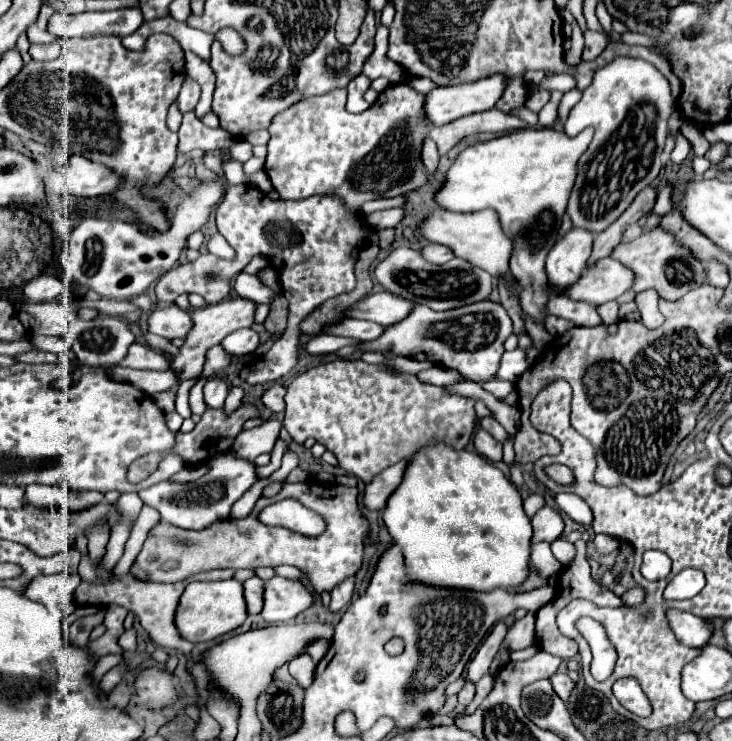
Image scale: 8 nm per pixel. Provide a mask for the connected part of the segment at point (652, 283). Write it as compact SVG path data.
M653 226L653 228L645 230L645 234L641 238L637 238L635 242L619 244L617 250L613 252L613 258L621 260L625 266L629 266L635 272L635 286L633 286L635 292L653 288L653 290L657 290L657 294L663 300L679 300L689 290L707 284L705 262L697 260L689 248L685 248L677 242L673 232L669 232L661 226Z

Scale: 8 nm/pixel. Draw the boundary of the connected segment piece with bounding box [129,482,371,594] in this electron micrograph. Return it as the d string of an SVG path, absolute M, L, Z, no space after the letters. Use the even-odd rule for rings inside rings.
M299 482L299 484L285 484L283 490L277 494L277 500L283 498L295 498L303 506L319 512L327 522L327 530L317 538L307 538L287 528L263 526L257 520L257 514L263 510L263 506L273 504L275 496L259 498L253 512L247 518L219 520L203 530L183 530L163 522L155 524L149 530L147 540L139 556L135 558L129 574L149 582L179 582L185 580L187 576L213 568L259 568L259 566L275 568L281 564L293 564L303 572L307 572L309 584L319 594L323 590L335 588L347 576L353 576L361 568L365 538L371 532L369 520L363 516L359 506L359 488L339 486L339 484L321 486L317 482L309 484Z

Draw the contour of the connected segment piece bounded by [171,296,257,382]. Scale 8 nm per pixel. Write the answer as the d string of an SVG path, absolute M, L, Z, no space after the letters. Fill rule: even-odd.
M227 298L225 302L213 304L213 306L205 306L203 310L195 310L191 312L191 318L195 322L193 330L187 334L185 344L181 346L181 354L173 358L171 362L171 370L177 374L177 378L183 380L191 380L201 376L203 372L203 364L205 364L205 354L211 346L219 344L227 334L239 330L239 328L251 328L255 322L255 302L253 300L245 300L245 298Z

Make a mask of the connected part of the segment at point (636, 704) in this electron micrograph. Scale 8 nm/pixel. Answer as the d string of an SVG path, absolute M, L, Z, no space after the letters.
M621 678L617 682L617 686L613 686L615 696L619 698L619 702L635 712L637 716L649 716L651 714L651 702L647 700L645 692L639 688L639 680L633 678Z

